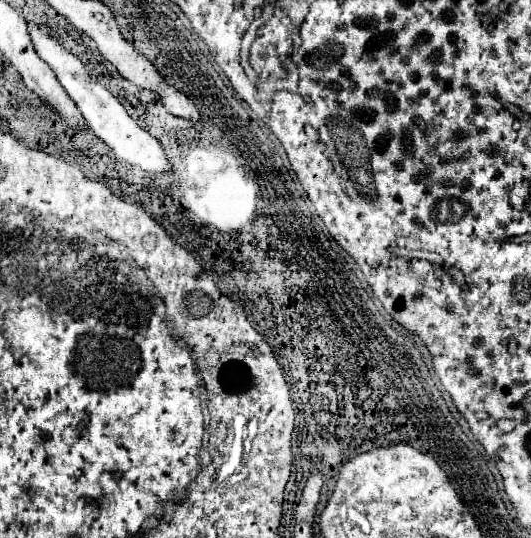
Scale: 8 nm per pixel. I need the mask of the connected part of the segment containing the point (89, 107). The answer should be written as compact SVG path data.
M27 21L27 29L29 29L29 35L31 35L31 41L33 41L33 47L37 51L37 55L53 69L53 73L57 75L57 81L63 85L63 89L67 91L67 95L73 99L73 103L77 105L77 109L81 111L85 123L93 129L93 133L105 141L113 153L123 159L123 161L133 161L137 163L143 171L151 171L151 173L169 173L171 171L171 165L165 157L165 151L161 149L159 141L153 139L147 131L143 131L133 119L131 115L125 111L123 103L113 97L103 85L99 85L87 71L87 67L57 39L57 37L51 37L47 35L37 23L33 21Z

